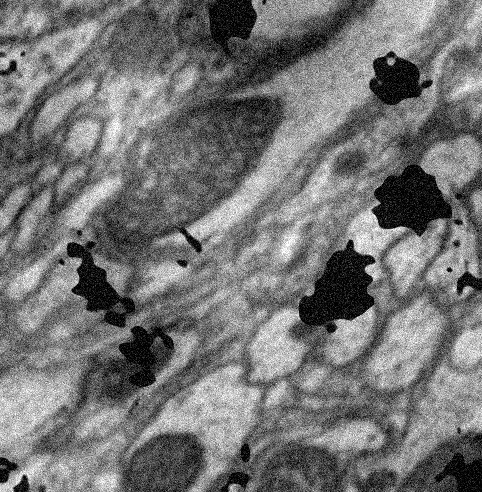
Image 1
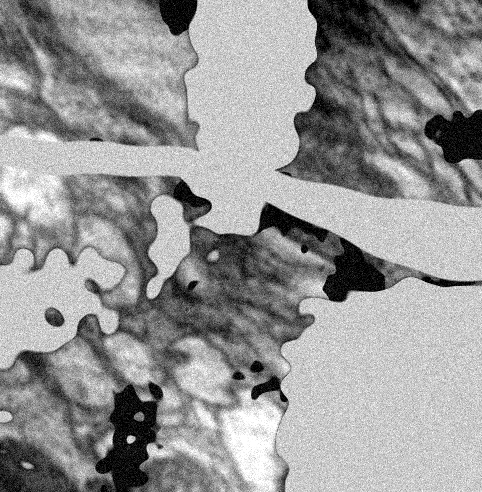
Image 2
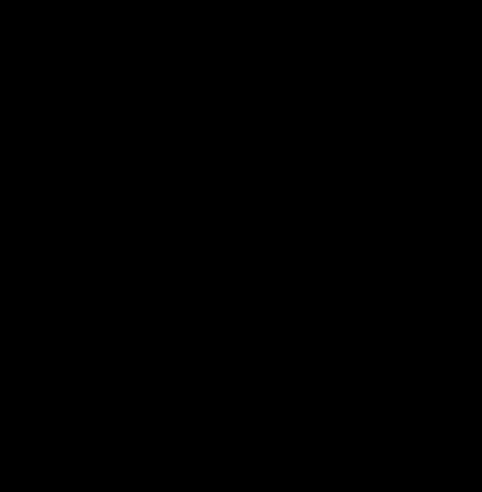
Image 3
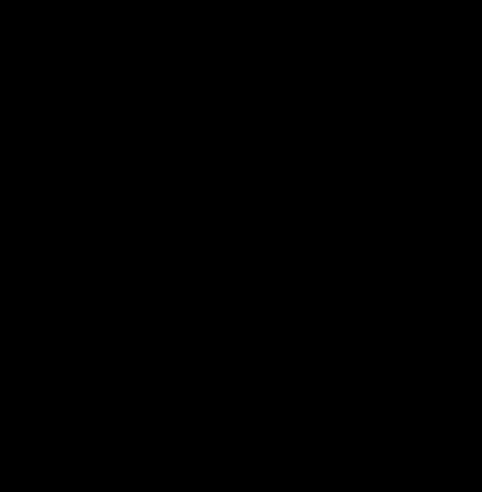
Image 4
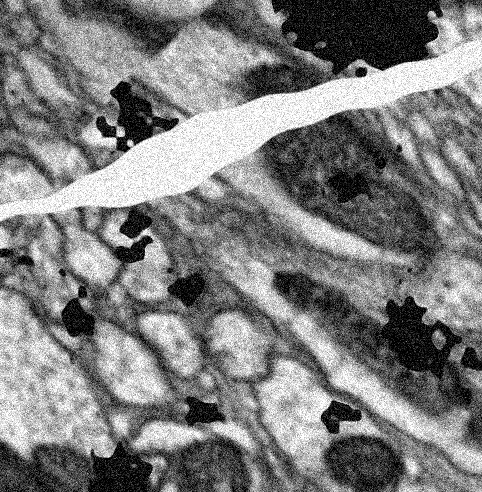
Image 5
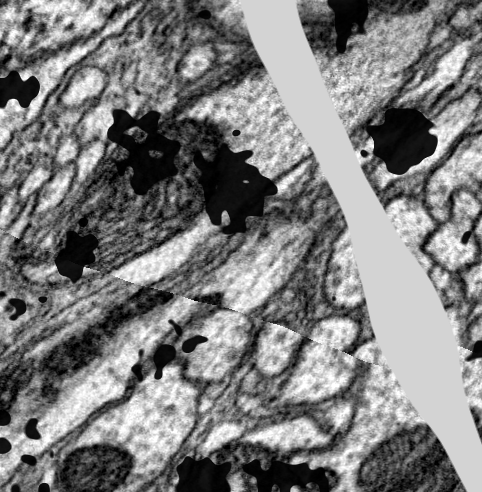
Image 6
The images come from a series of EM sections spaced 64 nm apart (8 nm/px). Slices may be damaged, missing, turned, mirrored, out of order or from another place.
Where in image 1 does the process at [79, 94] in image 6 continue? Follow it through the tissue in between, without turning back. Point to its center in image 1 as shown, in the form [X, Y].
[56, 108]

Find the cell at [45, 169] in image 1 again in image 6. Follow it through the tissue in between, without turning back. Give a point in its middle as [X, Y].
[68, 145]

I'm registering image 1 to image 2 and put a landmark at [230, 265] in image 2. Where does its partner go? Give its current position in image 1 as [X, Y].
[249, 246]

